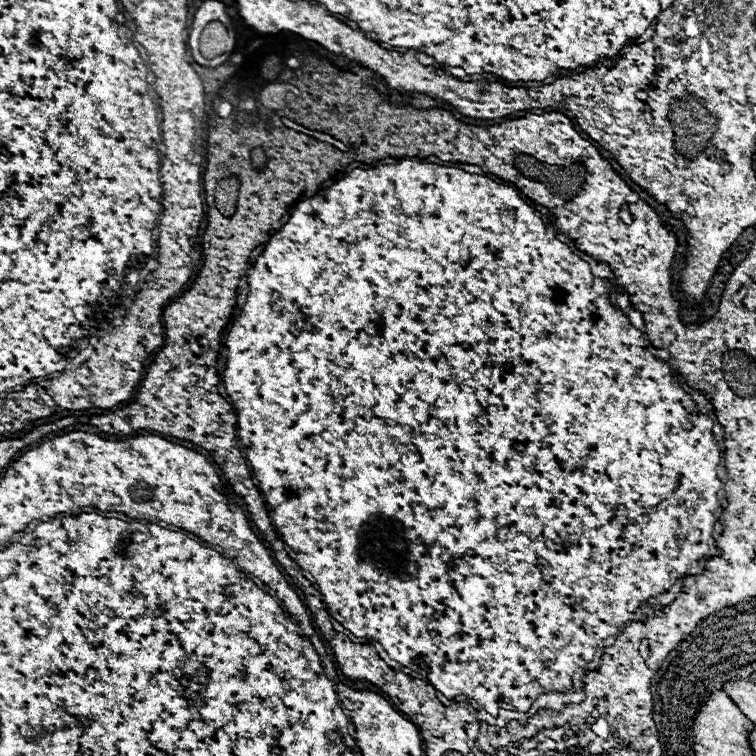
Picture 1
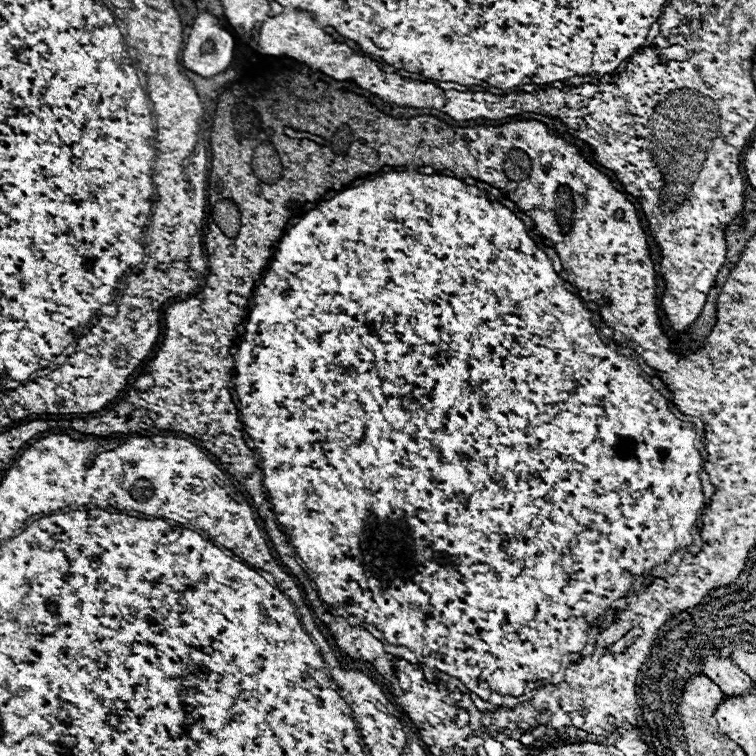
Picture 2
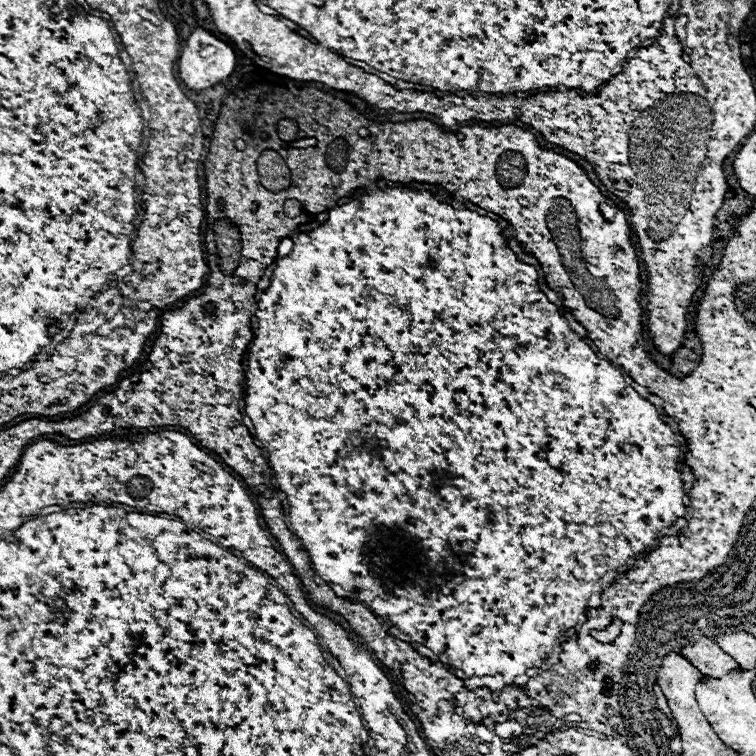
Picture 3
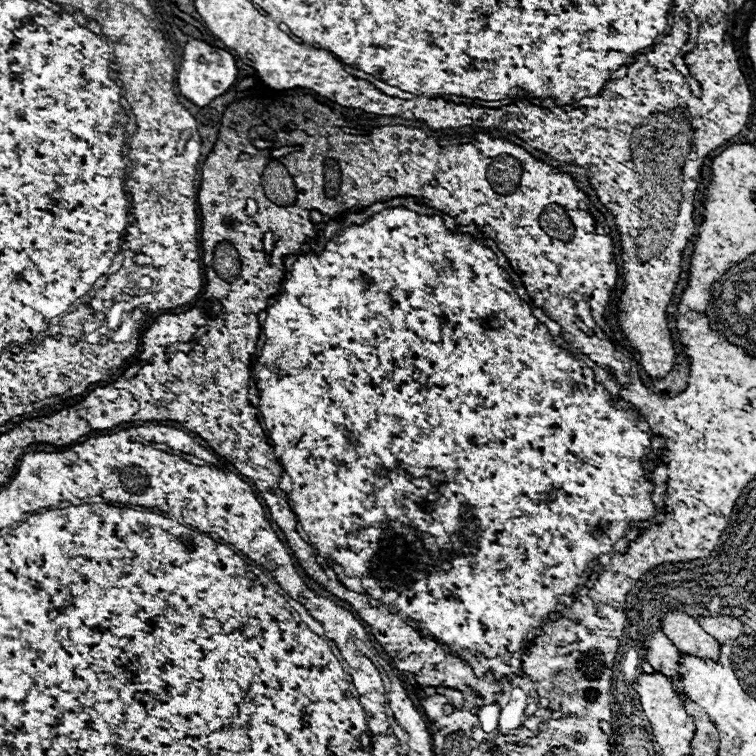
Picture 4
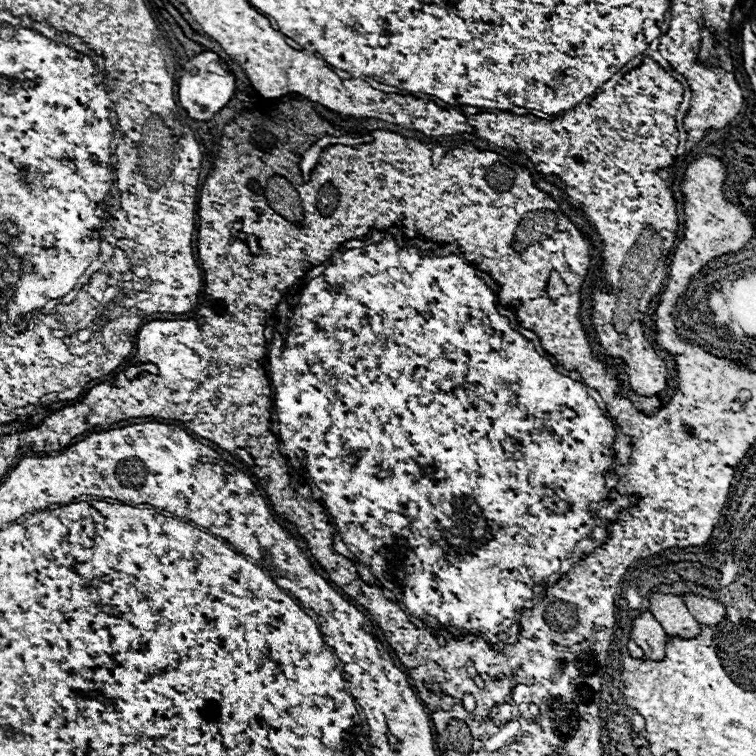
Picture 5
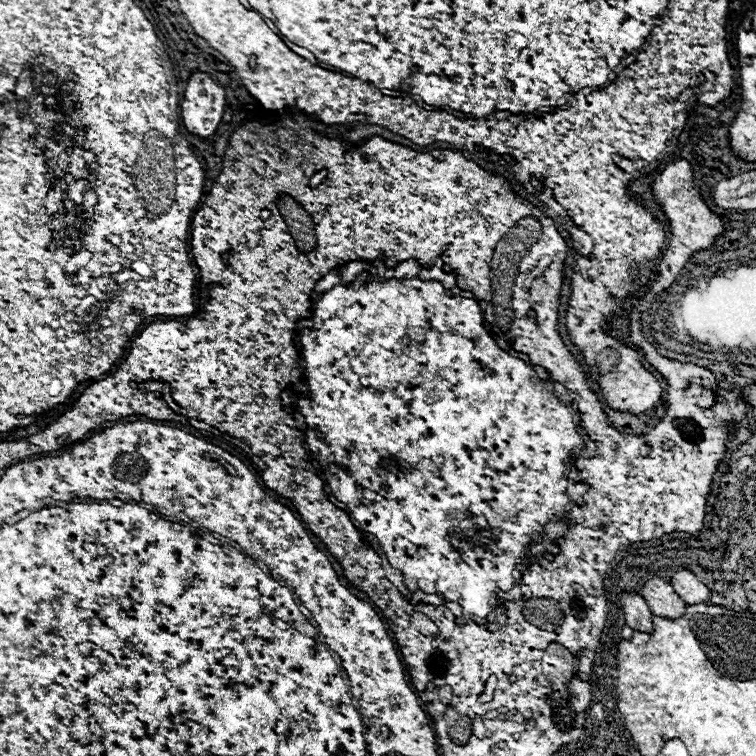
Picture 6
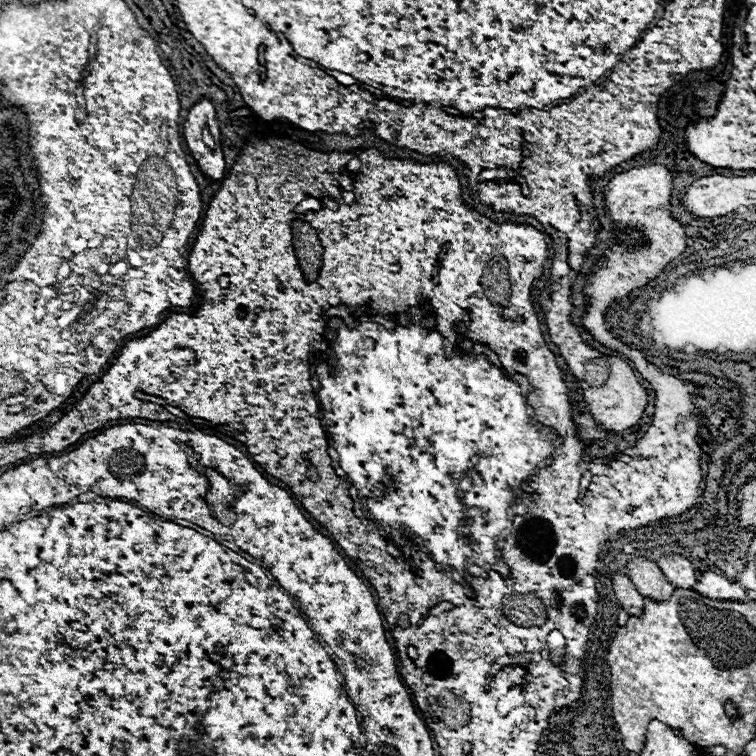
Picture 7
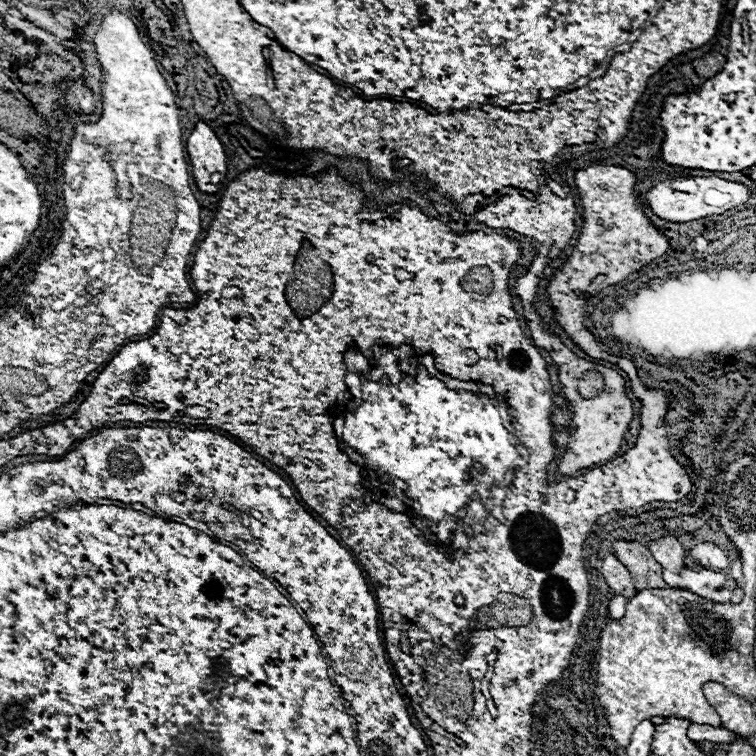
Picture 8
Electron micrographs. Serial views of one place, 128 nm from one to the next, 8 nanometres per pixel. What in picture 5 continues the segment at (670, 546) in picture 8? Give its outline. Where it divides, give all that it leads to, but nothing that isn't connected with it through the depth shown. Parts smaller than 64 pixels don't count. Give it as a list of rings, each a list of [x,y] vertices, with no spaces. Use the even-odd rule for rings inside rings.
[[[686,594],[684,604],[690,610],[690,614],[694,616],[694,620],[698,620],[702,626],[710,626],[710,628],[718,626],[726,618],[726,608],[716,600]]]

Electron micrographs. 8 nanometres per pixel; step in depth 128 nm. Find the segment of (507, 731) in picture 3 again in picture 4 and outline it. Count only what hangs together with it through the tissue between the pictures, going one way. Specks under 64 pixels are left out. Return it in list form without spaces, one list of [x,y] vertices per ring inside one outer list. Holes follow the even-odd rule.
[[[495,703],[479,709],[477,716],[480,720],[481,728],[485,732],[489,733],[497,728],[499,713],[500,707]]]

